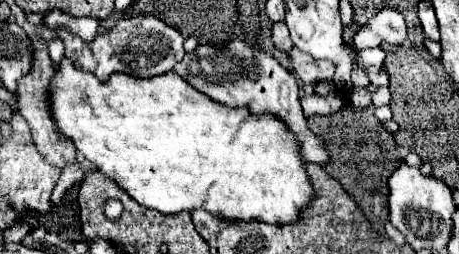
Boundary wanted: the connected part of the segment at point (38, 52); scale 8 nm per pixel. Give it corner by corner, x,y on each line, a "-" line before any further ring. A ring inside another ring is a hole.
33,34
30,36
30,40
33,46
33,61
34,65
30,67
30,75
24,75
20,81
18,81
18,87
16,87
16,95
18,95
18,109
20,109
20,115
28,121
28,127
30,127
30,135
32,135
32,141
38,149
38,153
42,155
42,159
54,167
60,167
64,169
66,165
70,165
72,161
76,161
76,151
74,147
70,147
70,143
66,143
66,139
62,139
62,135
58,135
58,131
54,131
54,119
50,119
50,107
48,103
44,101
44,93
46,93
46,87
50,85
50,79
54,75
54,63
50,59
48,53
47,43
40,39
39,36

